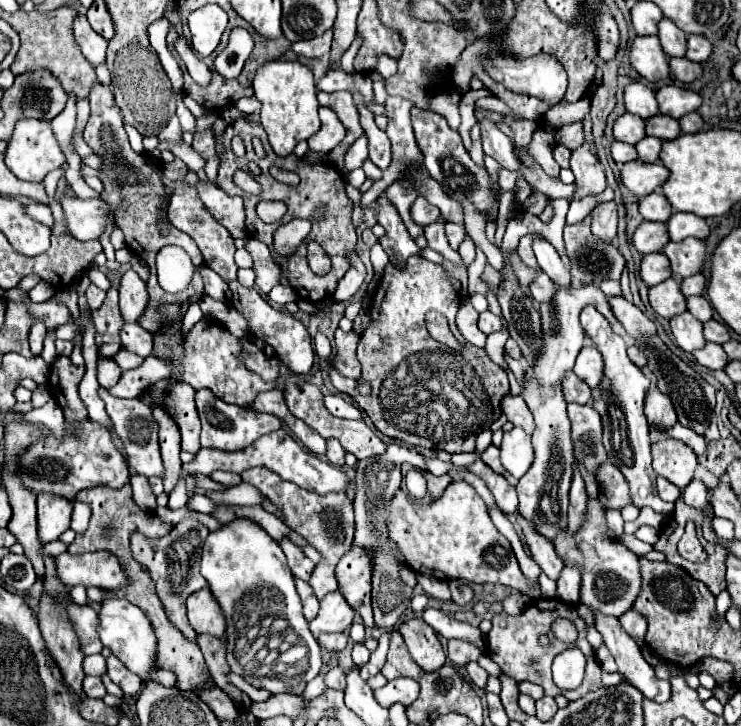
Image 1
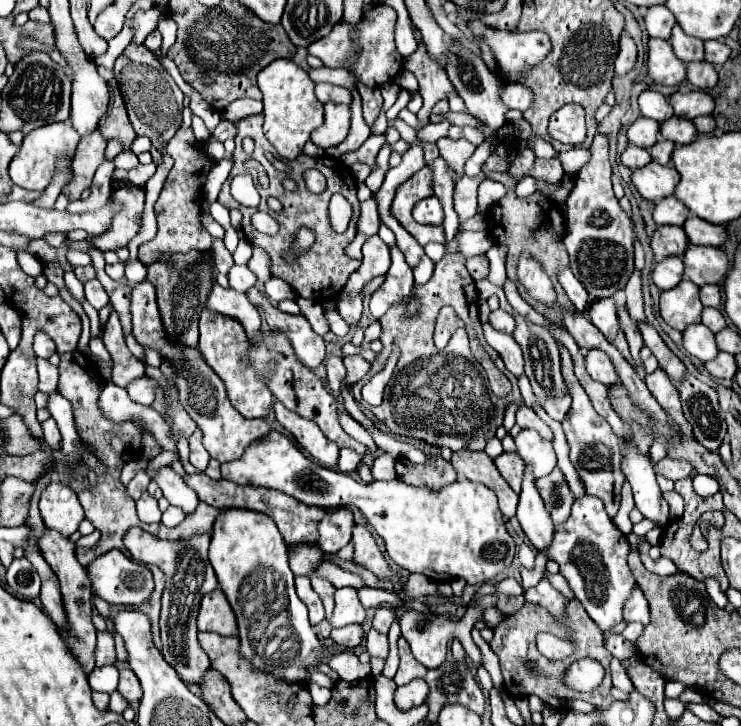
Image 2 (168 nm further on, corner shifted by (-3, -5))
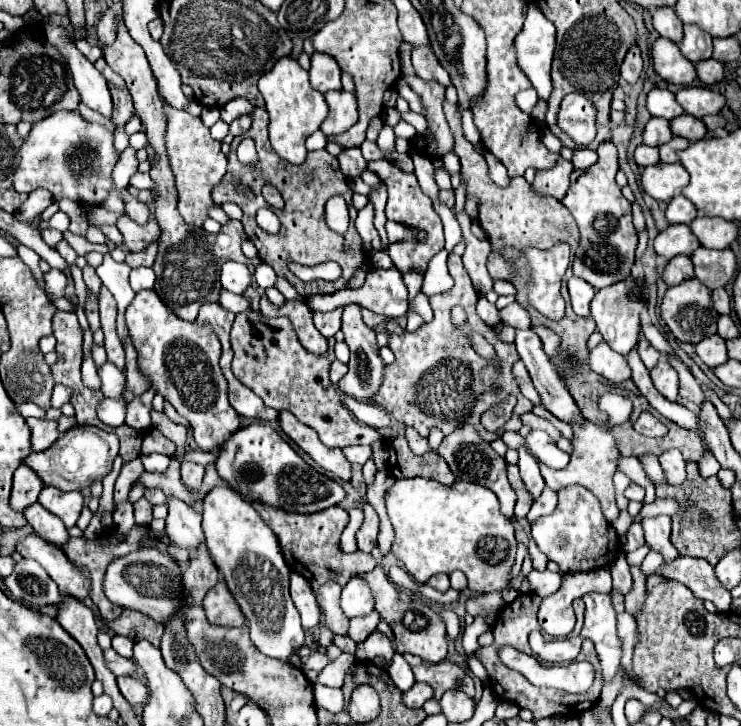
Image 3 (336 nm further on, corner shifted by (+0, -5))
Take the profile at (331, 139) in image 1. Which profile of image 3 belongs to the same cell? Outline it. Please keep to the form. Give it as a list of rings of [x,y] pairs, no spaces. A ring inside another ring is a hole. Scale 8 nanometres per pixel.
[[[340,90],[340,92],[326,92],[324,94],[328,106],[330,106],[330,114],[328,118],[322,122],[320,130],[326,136],[332,134],[342,134],[344,130],[348,130],[352,124],[356,124],[358,120],[358,110],[356,110],[356,96],[352,92]]]

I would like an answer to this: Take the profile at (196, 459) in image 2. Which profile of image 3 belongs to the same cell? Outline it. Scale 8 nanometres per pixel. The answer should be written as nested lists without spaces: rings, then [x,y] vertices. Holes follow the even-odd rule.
[[[182,464],[182,482],[192,488],[194,492],[200,492],[200,484],[202,484],[202,478],[204,478],[204,466],[200,464]]]

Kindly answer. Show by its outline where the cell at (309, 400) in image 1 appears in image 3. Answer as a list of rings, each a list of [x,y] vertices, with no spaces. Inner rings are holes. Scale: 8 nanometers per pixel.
[[[258,310],[236,314],[232,324],[230,342],[234,350],[232,372],[234,376],[254,390],[266,406],[274,410],[290,410],[300,422],[314,428],[328,448],[346,448],[352,444],[374,444],[382,436],[354,420],[344,406],[340,392],[328,378],[330,360],[326,356],[310,354],[298,340],[296,330],[288,318],[266,318]]]

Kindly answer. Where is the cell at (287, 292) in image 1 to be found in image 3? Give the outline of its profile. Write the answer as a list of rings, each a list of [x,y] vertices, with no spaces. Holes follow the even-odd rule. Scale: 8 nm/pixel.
[[[260,262],[260,264],[256,266],[256,270],[254,270],[254,280],[258,282],[260,288],[266,290],[266,288],[274,286],[274,282],[276,282],[276,272],[274,272],[268,264]]]

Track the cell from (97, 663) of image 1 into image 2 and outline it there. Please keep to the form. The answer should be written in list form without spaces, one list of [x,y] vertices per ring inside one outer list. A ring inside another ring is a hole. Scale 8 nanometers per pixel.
[[[103,666],[103,668],[95,668],[89,674],[89,686],[97,692],[107,692],[111,694],[113,690],[117,690],[117,682],[119,682],[119,672],[117,666]]]

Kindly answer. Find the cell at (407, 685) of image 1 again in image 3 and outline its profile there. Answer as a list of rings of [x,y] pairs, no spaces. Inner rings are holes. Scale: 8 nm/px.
[[[414,684],[408,692],[404,692],[404,704],[408,704],[410,708],[422,708],[422,704],[432,696],[434,692],[428,684]]]

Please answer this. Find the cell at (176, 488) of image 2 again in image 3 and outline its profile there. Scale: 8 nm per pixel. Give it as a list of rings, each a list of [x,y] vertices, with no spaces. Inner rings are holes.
[[[168,498],[168,518],[166,518],[166,534],[178,546],[186,548],[190,554],[198,550],[204,542],[204,532],[200,528],[202,516],[184,504],[182,500]]]

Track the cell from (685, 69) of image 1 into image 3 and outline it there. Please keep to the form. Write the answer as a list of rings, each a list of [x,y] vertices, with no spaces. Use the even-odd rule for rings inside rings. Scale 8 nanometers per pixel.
[[[708,58],[708,60],[702,60],[696,64],[696,72],[698,72],[698,78],[706,86],[712,86],[724,78],[724,64],[714,58]]]

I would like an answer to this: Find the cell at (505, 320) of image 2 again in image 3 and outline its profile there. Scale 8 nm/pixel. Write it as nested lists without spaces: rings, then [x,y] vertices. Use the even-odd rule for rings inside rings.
[[[512,302],[504,310],[500,310],[500,316],[502,316],[502,322],[510,324],[512,328],[522,328],[522,330],[530,328],[530,314],[518,302]]]

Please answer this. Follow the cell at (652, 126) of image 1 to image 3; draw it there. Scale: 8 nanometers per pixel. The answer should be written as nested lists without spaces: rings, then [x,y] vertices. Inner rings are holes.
[[[682,114],[674,120],[670,120],[670,128],[674,132],[674,136],[682,136],[682,138],[688,138],[690,142],[696,142],[696,140],[702,140],[706,136],[706,126],[700,118],[696,116],[690,116],[690,114]]]

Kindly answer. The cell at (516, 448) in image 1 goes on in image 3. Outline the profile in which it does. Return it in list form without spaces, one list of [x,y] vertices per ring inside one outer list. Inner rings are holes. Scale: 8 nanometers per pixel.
[[[532,430],[528,436],[526,436],[526,442],[530,444],[530,450],[538,456],[540,462],[544,462],[546,466],[550,468],[564,468],[570,460],[570,456],[566,452],[562,452],[556,442],[542,430]]]

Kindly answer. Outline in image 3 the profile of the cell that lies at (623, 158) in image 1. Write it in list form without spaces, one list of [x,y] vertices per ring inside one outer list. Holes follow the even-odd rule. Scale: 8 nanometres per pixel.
[[[640,144],[634,152],[634,160],[638,166],[650,166],[650,164],[658,164],[660,162],[660,154],[658,154],[658,148],[652,148],[652,146],[646,146],[646,144]]]

